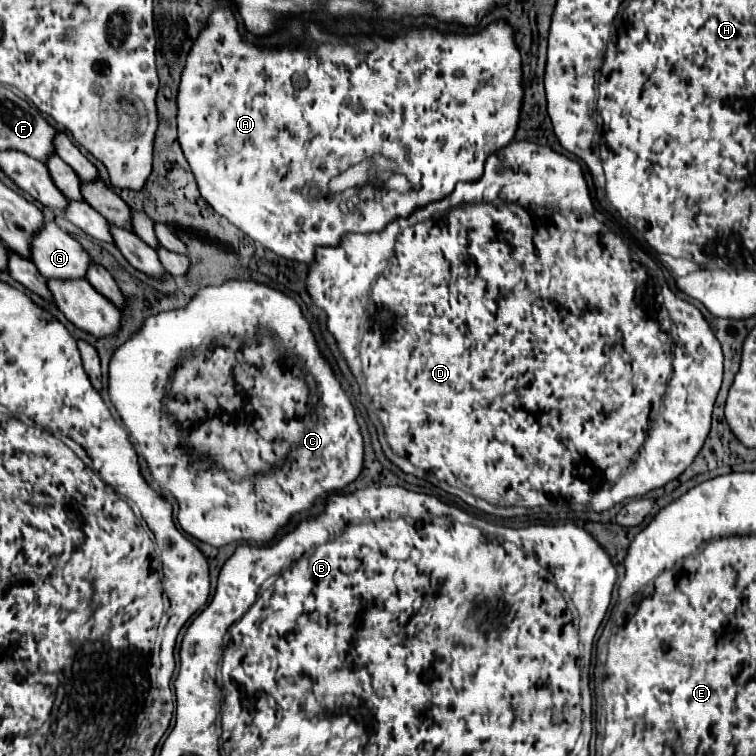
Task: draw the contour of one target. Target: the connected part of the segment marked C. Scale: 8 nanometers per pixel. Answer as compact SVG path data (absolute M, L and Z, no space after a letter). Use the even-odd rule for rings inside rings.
M227 281L219 287L205 287L187 305L187 309L167 311L167 313L159 313L155 317L149 317L145 321L143 329L131 341L127 341L123 347L119 347L111 359L111 365L109 365L109 399L115 405L131 441L137 445L137 449L145 457L153 481L157 481L167 491L171 491L171 495L177 499L177 503L179 503L177 519L179 519L179 525L183 527L183 531L187 531L191 537L195 537L203 543L209 543L213 547L223 547L223 545L233 543L233 541L265 543L265 541L273 539L277 529L287 525L291 515L309 509L317 499L325 499L327 495L341 491L351 481L355 481L361 473L363 437L361 437L359 425L355 421L355 411L353 411L349 397L339 387L339 381L335 379L329 363L321 357L317 343L315 343L315 337L309 329L309 323L301 315L299 305L291 297L287 297L285 293L281 293L277 289L269 289L267 285L261 285L261 283ZM245 335L255 335L255 339L243 343L241 337L245 337ZM225 337L233 337L239 343L233 347L223 347ZM241 373L257 373L251 379L253 385L243 385ZM309 377L313 377L313 381L317 383L317 401L315 401L315 407L311 405L311 409L315 413L313 421L311 421L311 415L307 411Z

